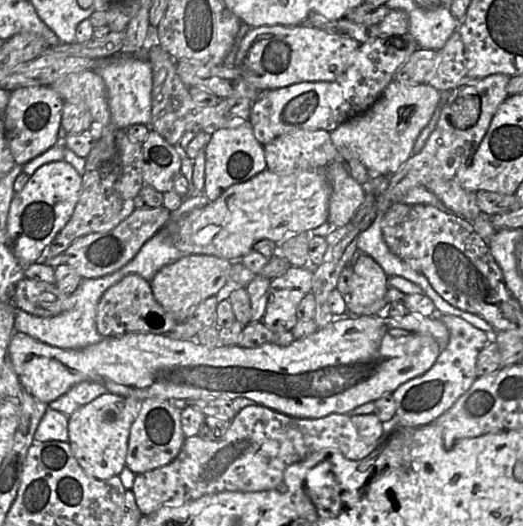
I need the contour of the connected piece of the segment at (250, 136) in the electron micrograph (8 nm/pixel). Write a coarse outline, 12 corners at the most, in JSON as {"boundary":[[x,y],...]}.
{"boundary":[[249,121],[218,129],[205,151],[203,193],[267,168]]}

